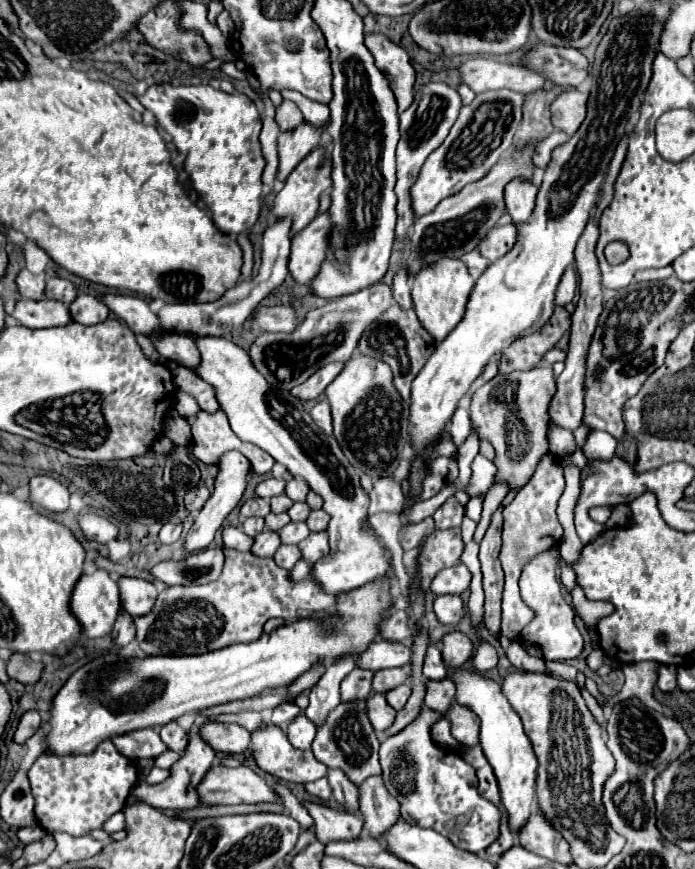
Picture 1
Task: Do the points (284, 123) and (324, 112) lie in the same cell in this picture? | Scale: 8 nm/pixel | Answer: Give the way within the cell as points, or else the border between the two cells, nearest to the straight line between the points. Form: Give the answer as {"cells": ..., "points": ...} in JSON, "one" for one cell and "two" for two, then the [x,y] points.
{"cells":"two","points":[[283,100],[293,101],[293,104],[297,105],[297,108],[300,109],[300,111],[302,112],[304,122]]}

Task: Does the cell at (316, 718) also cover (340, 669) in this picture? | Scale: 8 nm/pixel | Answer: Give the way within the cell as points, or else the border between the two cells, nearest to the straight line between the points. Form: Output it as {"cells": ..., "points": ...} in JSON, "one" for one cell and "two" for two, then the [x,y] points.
{"cells":"one","points":[[333,693]]}

